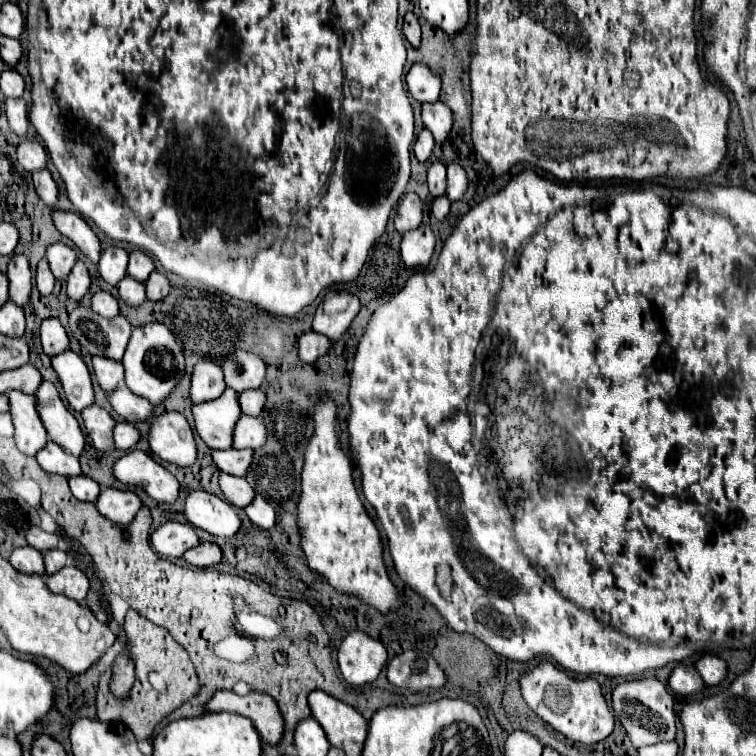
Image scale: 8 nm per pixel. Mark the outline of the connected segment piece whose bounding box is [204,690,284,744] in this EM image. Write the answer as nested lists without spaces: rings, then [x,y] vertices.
[[[232,690],[216,692],[208,704],[204,704],[206,712],[236,712],[252,720],[254,728],[260,732],[260,738],[268,744],[278,744],[284,732],[284,720],[278,710],[278,704],[264,692],[248,692],[246,696],[238,696]]]

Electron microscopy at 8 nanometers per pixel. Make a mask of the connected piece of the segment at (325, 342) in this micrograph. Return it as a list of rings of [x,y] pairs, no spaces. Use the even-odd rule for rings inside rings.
[[[310,330],[298,338],[298,358],[302,362],[316,362],[330,350],[330,346],[332,342],[326,336],[320,336]]]

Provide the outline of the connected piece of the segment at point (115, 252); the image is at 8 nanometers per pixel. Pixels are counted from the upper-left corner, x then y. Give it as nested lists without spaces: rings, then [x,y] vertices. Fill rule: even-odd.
[[[108,246],[106,250],[102,250],[98,262],[98,274],[104,282],[116,286],[126,276],[126,266],[128,266],[128,252],[118,246]]]

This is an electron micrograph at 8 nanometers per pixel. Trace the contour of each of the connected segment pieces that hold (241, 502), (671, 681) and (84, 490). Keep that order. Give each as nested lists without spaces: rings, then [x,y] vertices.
[[[220,474],[218,486],[220,486],[224,498],[238,508],[246,508],[254,498],[254,490],[250,488],[250,484],[244,478],[236,478],[236,476],[230,476],[230,474]]]
[[[676,666],[668,678],[668,686],[672,688],[674,694],[680,694],[680,696],[690,696],[690,694],[696,694],[704,688],[704,682],[702,678],[698,676],[696,668],[694,666]]]
[[[88,476],[68,478],[68,486],[70,486],[72,494],[82,502],[94,502],[98,498],[98,494],[100,494],[100,486]]]

